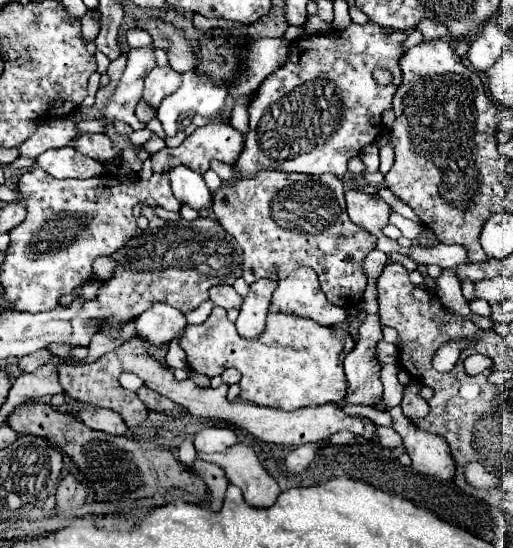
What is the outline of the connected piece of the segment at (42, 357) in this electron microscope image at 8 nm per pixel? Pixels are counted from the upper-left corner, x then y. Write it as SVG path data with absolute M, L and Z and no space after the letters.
M40 349L40 351L36 351L36 353L28 355L28 357L22 357L20 367L22 367L22 371L36 371L40 365L48 363L50 357L52 357L52 353L48 349Z

